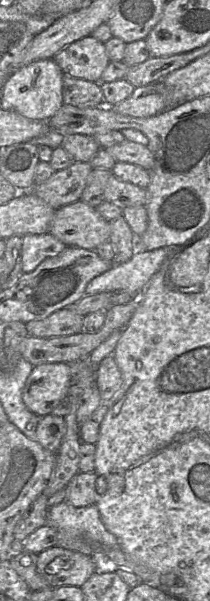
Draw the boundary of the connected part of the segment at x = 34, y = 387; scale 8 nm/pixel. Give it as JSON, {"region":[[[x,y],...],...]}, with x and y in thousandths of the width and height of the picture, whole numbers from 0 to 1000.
{"region":[[[210,604],[162,609],[124,632],[105,664],[162,689],[205,694],[314,666],[338,607],[324,604]]]}

